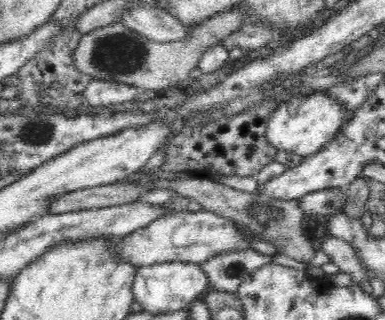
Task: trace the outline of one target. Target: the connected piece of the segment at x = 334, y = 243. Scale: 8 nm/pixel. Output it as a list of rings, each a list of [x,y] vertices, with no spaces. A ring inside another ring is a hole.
[[[330,235],[324,239],[322,250],[330,257],[331,262],[339,266],[341,272],[349,273],[354,284],[369,281],[353,246],[345,240]]]

